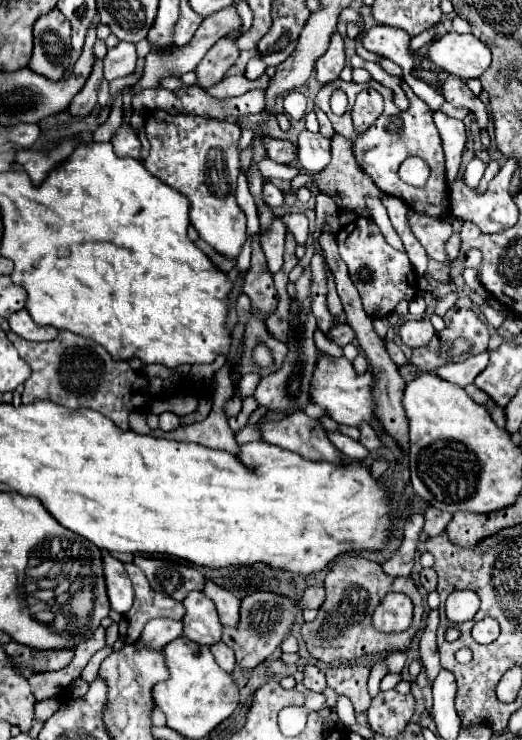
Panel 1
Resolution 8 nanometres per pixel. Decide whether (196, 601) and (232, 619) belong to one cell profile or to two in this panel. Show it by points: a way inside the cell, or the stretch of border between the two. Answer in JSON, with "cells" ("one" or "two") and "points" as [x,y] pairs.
{"cells":"two","points":[[202,590],[204,592],[204,595],[207,595],[214,602],[214,605],[216,606],[218,612],[220,623],[223,626]]}

